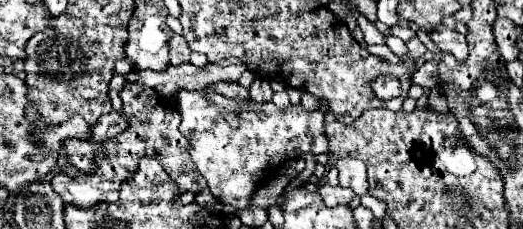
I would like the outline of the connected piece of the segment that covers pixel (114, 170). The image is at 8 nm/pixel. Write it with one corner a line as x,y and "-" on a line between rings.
126,83
124,89
120,91
120,99
124,103
124,115
128,117
130,127
128,127
128,131
112,137
112,141
104,141
100,145
98,155
106,155
108,159
97,157
94,173
85,173
78,179
68,177
68,187
66,187
66,173
56,173
50,179
56,193
60,197
64,197
64,203
72,203
76,207
92,207
96,203
118,201
122,181
125,182
136,171
142,157
158,159
160,165
164,167
164,171
172,177
172,181
178,183
180,193
190,191
190,193
198,195
202,189
206,189
206,181
204,181
204,177
200,177
200,173
188,153
188,141
178,131
180,113
176,113
176,105
170,99
164,101
154,89
144,87
140,83

